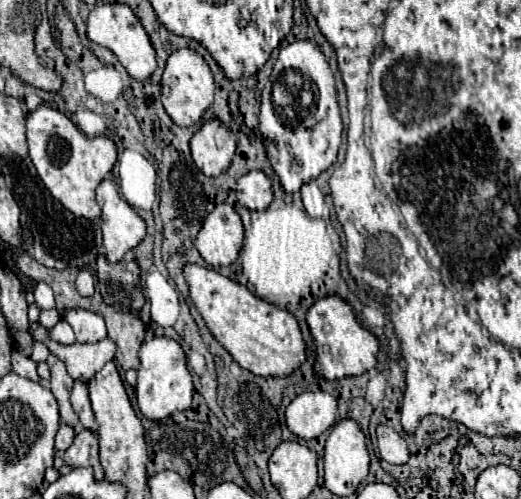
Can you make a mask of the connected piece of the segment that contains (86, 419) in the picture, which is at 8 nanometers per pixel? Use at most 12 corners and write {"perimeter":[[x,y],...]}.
{"perimeter":[[84,382],[74,384],[70,402],[82,426],[98,432]]}

